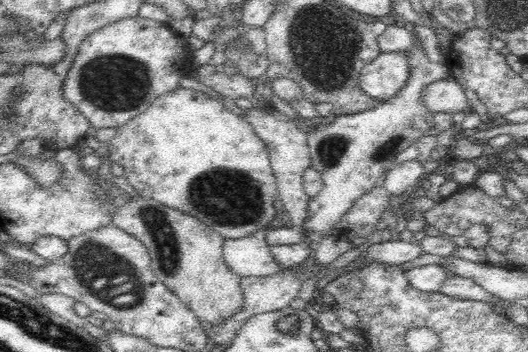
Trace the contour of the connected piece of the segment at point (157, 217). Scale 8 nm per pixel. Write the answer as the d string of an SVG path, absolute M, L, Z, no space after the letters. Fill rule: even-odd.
M140 197L117 204L112 225L144 244L149 252L150 268L154 276L198 317L203 328L222 324L242 310L244 295L241 276L234 274L224 262L222 247L225 238L194 216Z

